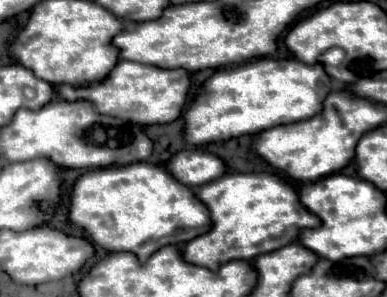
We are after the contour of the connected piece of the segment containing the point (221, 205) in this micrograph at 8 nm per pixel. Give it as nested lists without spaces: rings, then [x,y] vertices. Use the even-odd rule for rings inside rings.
[[[225,174],[209,184],[199,186],[195,190],[195,194],[209,208],[213,228],[209,232],[189,240],[181,248],[181,258],[191,264],[199,264],[199,266],[205,266],[211,270],[219,268],[221,264],[225,264],[229,260],[253,260],[259,254],[273,252],[285,244],[295,242],[299,236],[299,230],[317,228],[321,224],[321,220],[317,216],[309,214],[303,206],[299,206],[295,188],[287,180],[281,180],[277,174]]]

